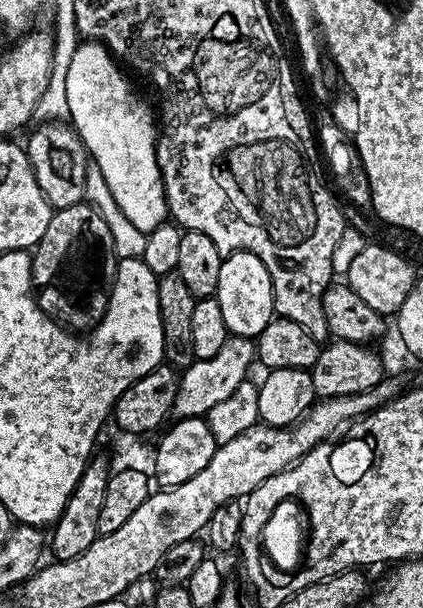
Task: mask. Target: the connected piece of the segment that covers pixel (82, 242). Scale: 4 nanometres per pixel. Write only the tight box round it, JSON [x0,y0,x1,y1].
[30,203,119,331]

